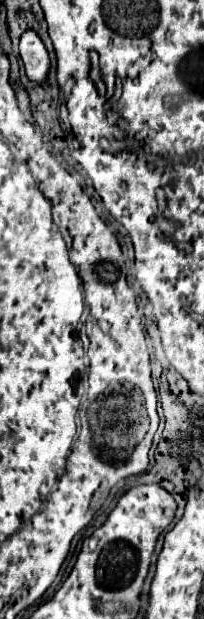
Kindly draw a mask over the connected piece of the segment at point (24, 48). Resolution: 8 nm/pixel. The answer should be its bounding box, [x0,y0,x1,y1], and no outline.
[20,30,50,82]

